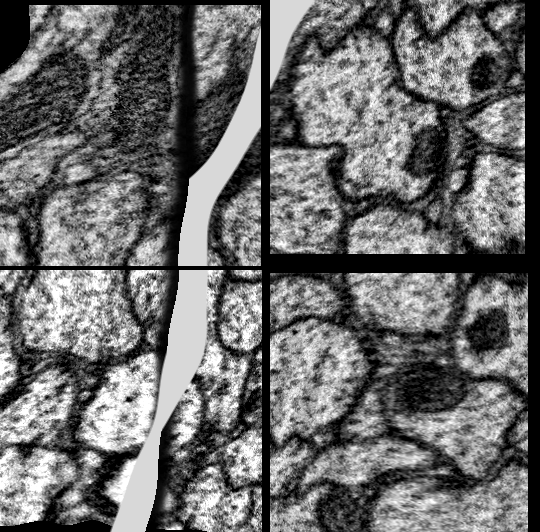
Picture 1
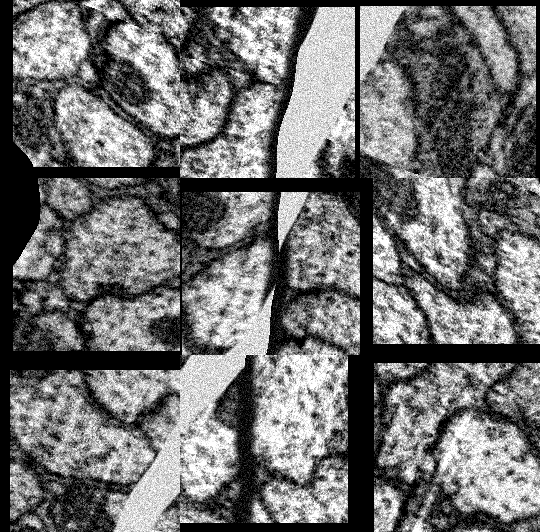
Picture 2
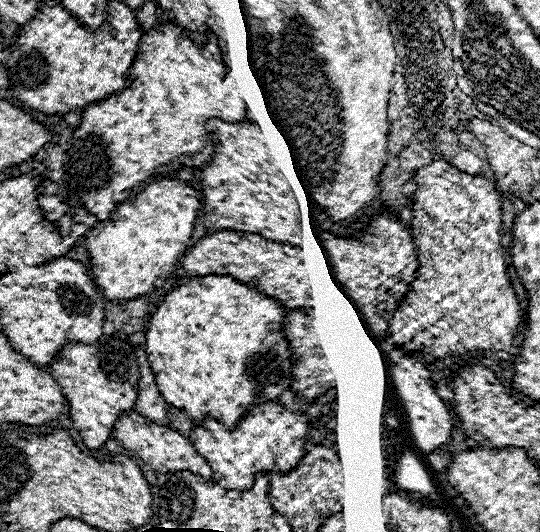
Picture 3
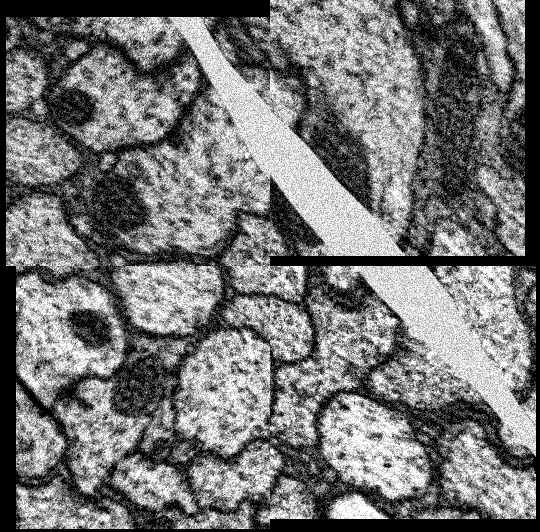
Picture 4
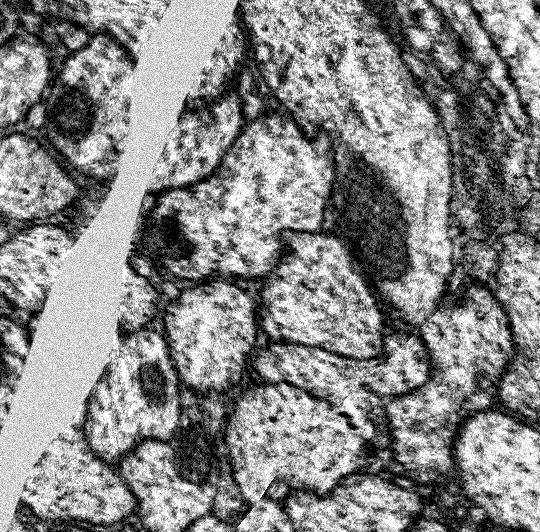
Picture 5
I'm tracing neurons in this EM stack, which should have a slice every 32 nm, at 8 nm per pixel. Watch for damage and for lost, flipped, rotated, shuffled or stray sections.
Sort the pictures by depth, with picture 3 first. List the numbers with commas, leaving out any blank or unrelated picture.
3, 1, 5, 4, 2

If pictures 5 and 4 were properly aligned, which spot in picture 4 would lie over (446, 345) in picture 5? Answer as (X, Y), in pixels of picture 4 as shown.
(329, 332)

